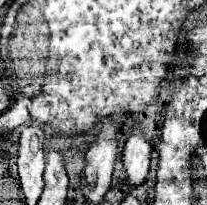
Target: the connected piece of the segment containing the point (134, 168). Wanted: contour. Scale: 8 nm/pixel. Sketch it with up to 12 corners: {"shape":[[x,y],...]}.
{"shape":[[132,133],[122,151],[126,179],[140,185],[148,177],[152,145]]}

